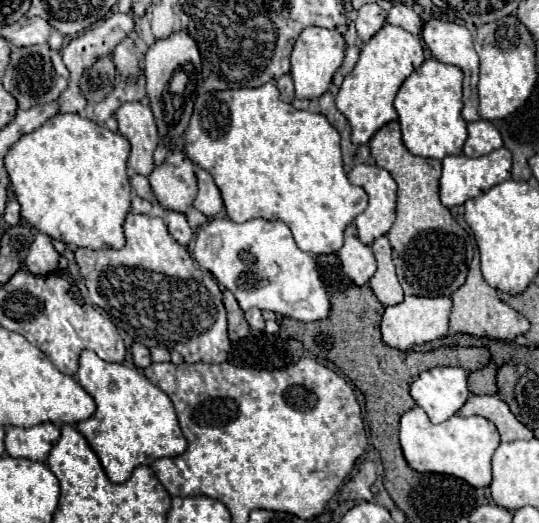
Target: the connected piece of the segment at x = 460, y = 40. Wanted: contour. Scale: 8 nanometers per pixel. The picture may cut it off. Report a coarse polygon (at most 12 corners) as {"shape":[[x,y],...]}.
{"shape":[[430,20],[432,56],[464,72],[462,118],[478,120],[478,54],[470,32]]}

